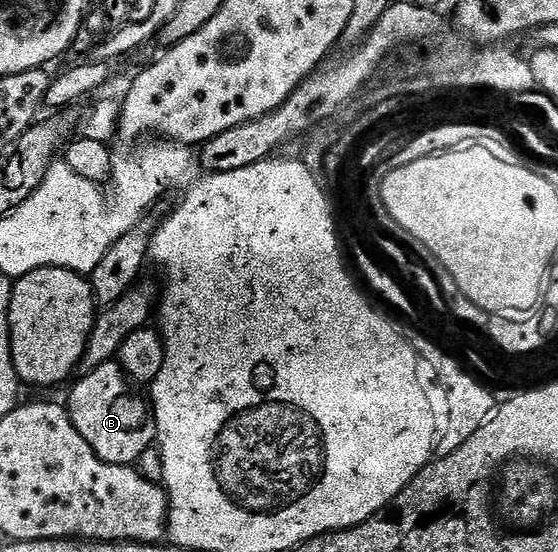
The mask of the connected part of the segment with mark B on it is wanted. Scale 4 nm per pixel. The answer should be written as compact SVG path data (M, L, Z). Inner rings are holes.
M117 362L105 363L100 365L100 369L92 369L92 373L81 376L77 380L79 383L70 391L70 403L68 410L72 425L92 445L92 449L106 463L129 467L137 464L138 458L145 453L149 447L155 446L156 432L153 422L148 421L151 418L152 411L148 406L147 400L137 395L135 384L131 382L125 371L118 366Z

